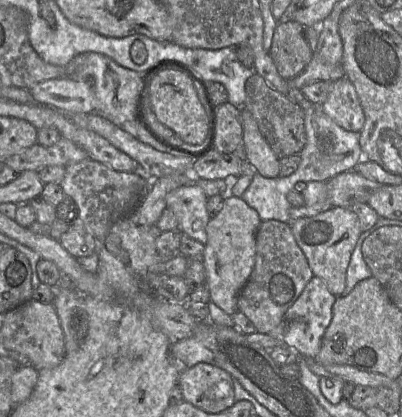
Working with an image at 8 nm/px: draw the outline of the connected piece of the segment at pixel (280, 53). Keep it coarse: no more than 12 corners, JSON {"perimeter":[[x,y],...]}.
{"perimeter":[[278,23],[269,53],[286,80],[315,54],[305,27]]}

